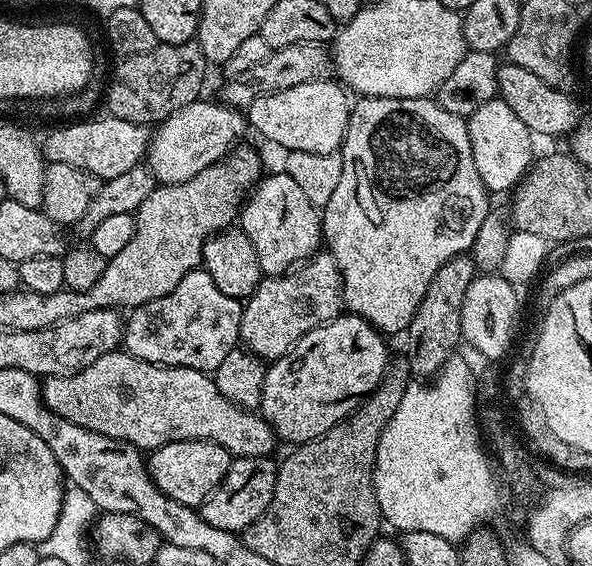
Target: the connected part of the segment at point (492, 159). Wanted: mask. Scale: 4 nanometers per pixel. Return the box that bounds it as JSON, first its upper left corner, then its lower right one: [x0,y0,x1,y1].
[468,97,534,191]

